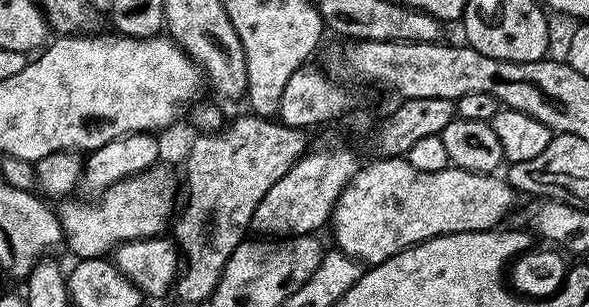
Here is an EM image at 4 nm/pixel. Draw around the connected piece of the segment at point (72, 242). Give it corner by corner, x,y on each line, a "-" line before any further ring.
157,163
138,175
109,185
99,194
97,205
76,200
61,204
64,206
58,209
60,223
66,227
66,249
68,245
76,259
104,257
123,241
159,237
169,228
174,217
172,204
176,201
176,177
164,163

